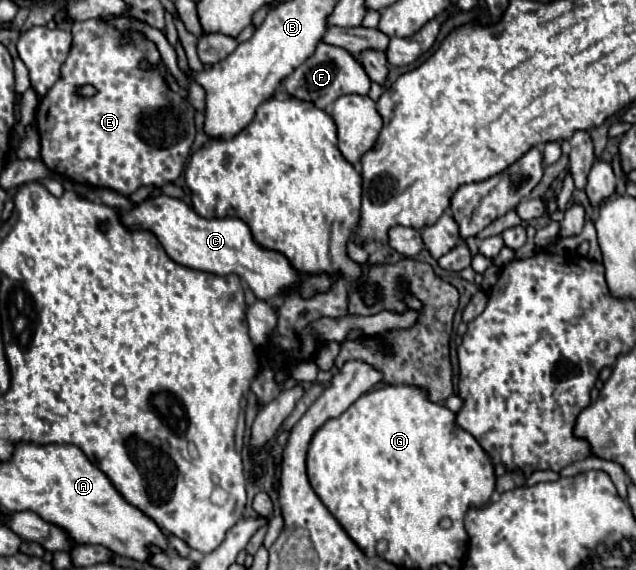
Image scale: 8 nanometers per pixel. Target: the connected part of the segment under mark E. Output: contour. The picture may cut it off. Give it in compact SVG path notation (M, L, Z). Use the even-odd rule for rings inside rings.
M101 19L75 21L71 25L73 47L63 65L63 77L51 87L47 97L39 101L35 121L41 137L41 159L49 171L59 173L79 185L107 187L121 195L129 195L141 185L165 185L175 181L191 153L195 139L195 109L183 97L169 91L163 83L165 65L161 63L157 47L139 31L117 31L105 25ZM149 59L157 67L153 71L139 69L139 63ZM91 83L97 87L97 95L81 99L75 95L75 87Z

